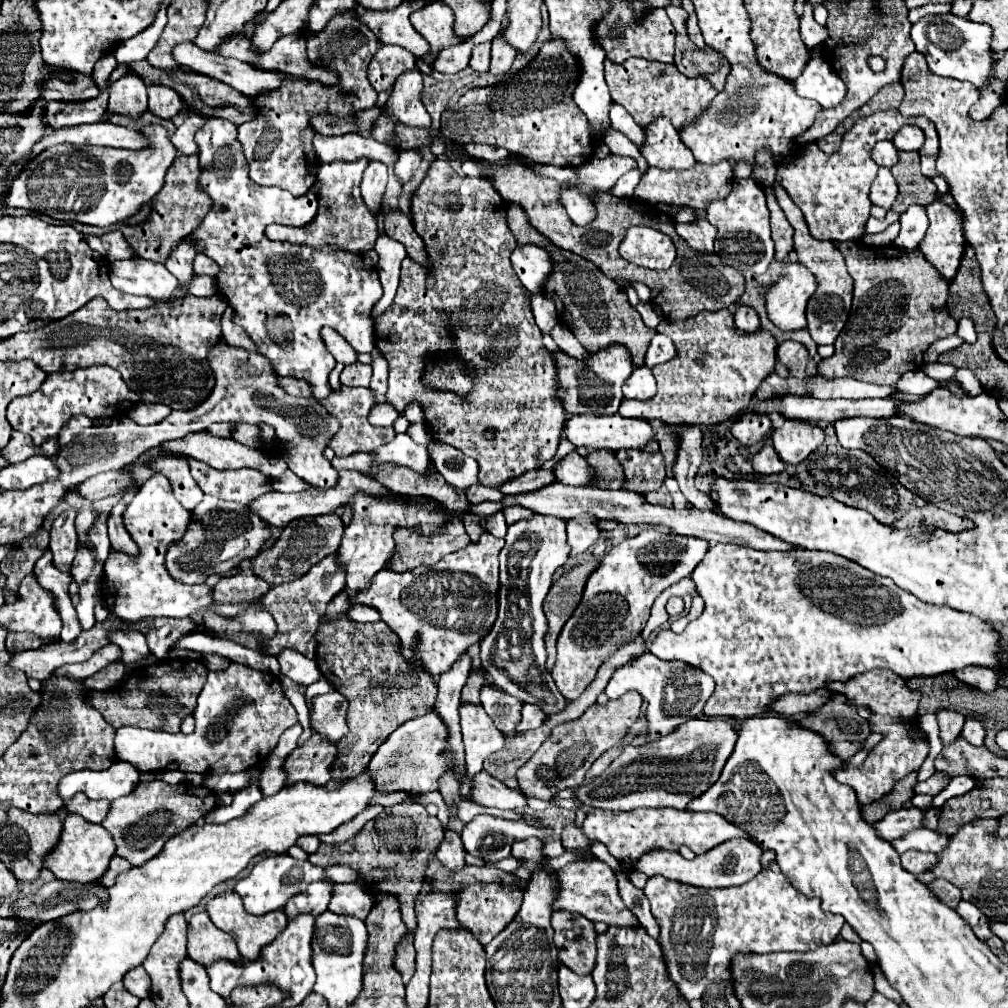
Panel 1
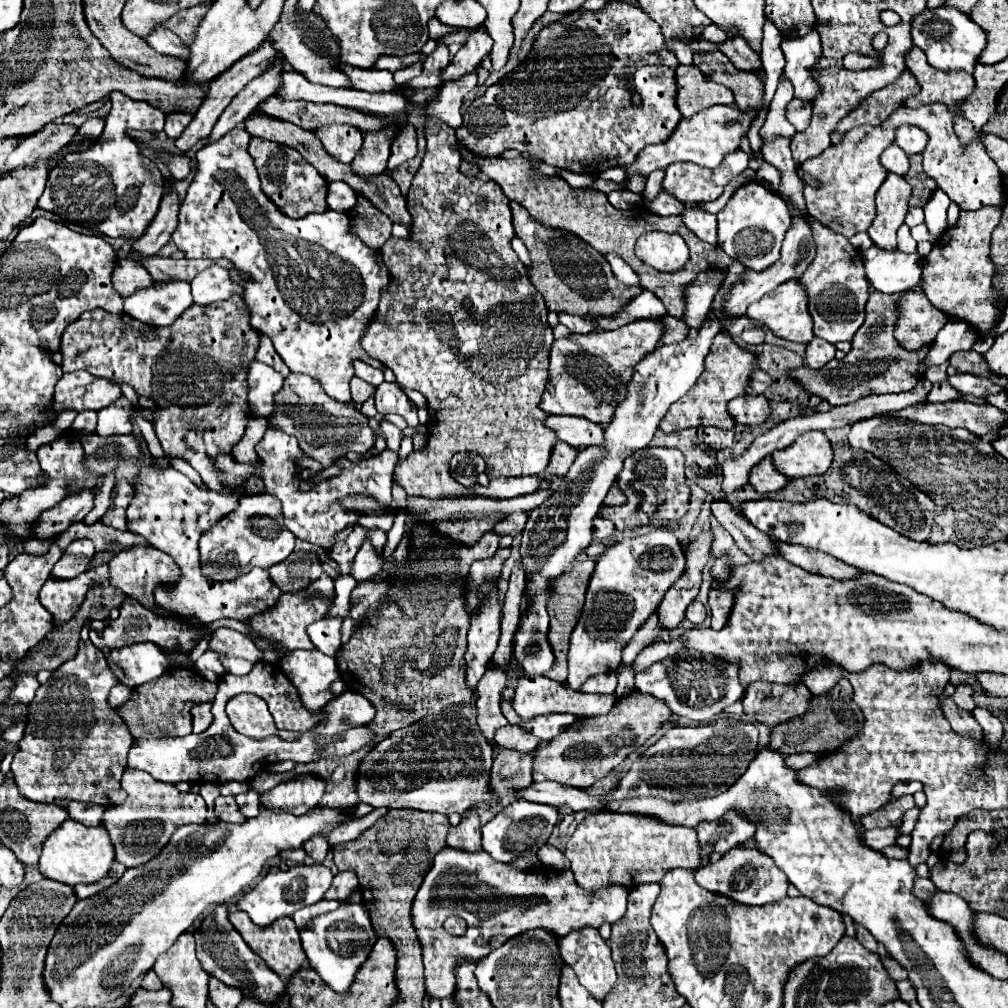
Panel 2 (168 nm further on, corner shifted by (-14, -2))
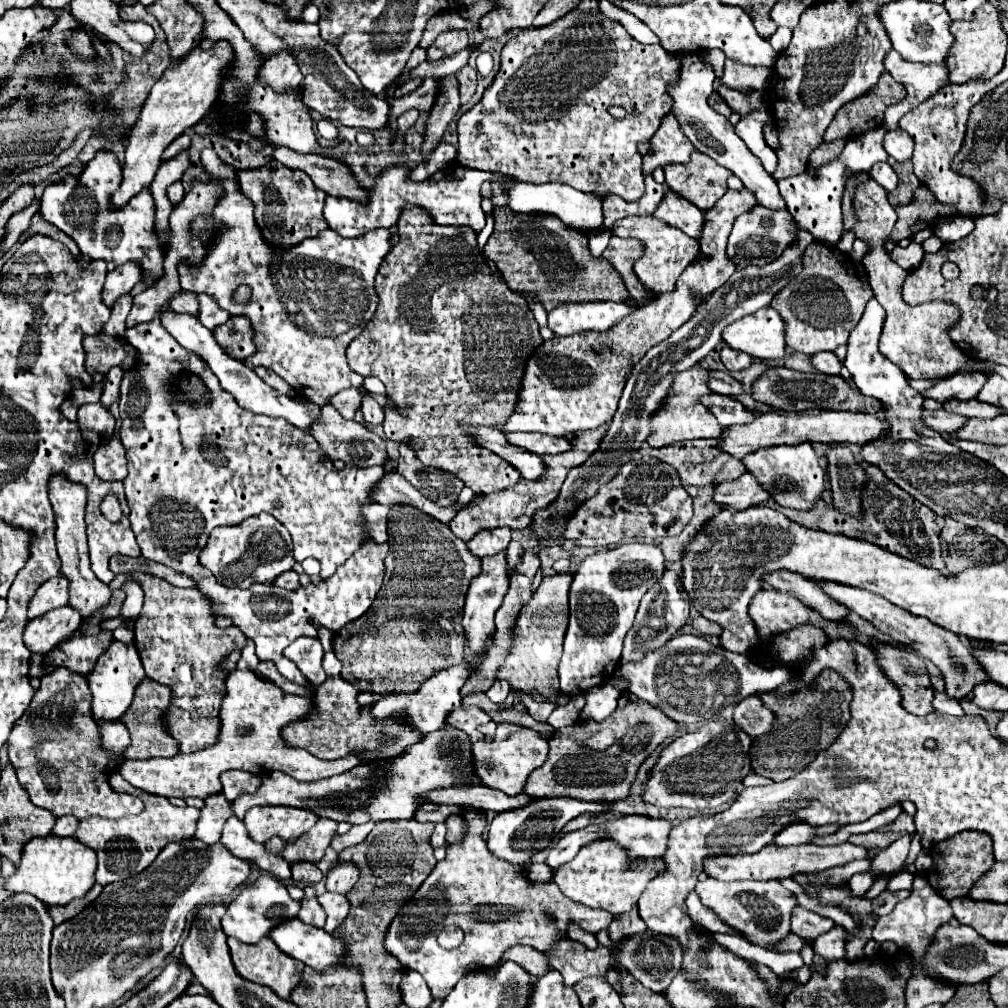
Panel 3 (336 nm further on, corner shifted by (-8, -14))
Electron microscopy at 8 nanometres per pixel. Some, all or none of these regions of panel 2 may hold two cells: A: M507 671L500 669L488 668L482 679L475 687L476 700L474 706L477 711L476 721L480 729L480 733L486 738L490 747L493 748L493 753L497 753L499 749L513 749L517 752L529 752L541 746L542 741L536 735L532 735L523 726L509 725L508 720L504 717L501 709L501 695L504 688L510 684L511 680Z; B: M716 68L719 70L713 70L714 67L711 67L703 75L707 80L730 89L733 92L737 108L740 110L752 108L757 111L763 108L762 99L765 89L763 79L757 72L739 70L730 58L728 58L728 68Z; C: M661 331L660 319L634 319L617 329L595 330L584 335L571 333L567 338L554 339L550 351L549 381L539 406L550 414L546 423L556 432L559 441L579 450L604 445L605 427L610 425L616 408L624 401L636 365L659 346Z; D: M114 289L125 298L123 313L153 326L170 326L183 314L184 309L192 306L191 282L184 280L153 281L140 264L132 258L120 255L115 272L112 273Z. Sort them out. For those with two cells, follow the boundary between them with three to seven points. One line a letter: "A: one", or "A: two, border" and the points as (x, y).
A: two, border (508, 725), (502, 726), (494, 734), (494, 742), (499, 748)
B: one
C: two, border (550, 415), (582, 415), (595, 423), (600, 423), (604, 427)
D: two, border (153, 281), (150, 284), (137, 288), (125, 298)

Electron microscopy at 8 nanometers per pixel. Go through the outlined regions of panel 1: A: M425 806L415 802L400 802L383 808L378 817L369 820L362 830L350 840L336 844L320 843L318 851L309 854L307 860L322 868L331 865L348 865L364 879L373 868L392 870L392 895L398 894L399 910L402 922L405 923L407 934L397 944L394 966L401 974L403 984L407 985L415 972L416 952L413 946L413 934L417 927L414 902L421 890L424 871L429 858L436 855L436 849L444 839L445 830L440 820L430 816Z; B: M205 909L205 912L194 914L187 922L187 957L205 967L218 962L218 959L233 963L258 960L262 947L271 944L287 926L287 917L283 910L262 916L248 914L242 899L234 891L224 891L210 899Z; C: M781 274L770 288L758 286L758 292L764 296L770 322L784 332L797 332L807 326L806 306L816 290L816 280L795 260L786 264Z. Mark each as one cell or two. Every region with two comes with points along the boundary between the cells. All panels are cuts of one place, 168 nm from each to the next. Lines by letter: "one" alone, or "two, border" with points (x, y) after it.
A: one
B: two, border (206, 910), (211, 922), (233, 938), (237, 950), (243, 959)
C: one

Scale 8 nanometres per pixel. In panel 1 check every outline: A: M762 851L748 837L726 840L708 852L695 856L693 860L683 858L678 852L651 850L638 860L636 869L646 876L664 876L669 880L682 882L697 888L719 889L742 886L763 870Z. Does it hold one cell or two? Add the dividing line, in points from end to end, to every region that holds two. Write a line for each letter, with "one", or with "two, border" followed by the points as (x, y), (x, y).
A: one

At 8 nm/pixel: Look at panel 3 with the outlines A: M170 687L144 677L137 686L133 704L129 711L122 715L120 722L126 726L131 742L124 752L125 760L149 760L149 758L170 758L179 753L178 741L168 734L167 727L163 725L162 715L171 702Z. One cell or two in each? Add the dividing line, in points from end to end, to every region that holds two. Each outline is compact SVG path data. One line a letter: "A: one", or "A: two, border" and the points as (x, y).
A: one

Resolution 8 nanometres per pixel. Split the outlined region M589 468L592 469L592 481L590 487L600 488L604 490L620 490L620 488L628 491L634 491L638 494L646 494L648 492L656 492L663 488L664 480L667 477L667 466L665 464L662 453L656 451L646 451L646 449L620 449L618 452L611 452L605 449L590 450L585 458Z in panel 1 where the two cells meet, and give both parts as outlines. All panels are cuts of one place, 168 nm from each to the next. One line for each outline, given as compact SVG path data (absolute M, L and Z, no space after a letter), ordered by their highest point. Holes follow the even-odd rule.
M593 449L590 450L585 460L593 471L590 487L610 491L622 488L624 471L616 459L615 452Z
M620 449L615 456L624 471L623 489L646 494L663 488L667 466L662 453L646 449Z

